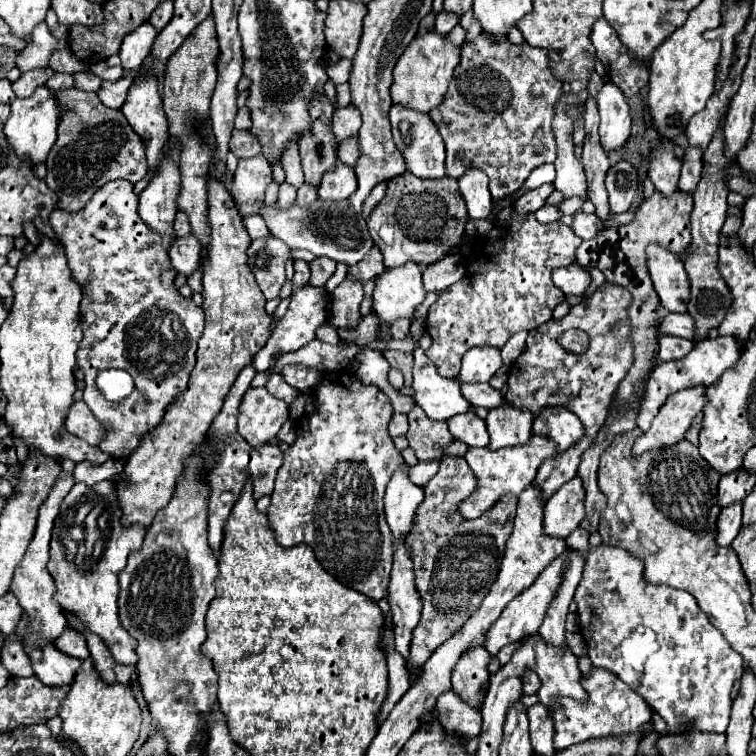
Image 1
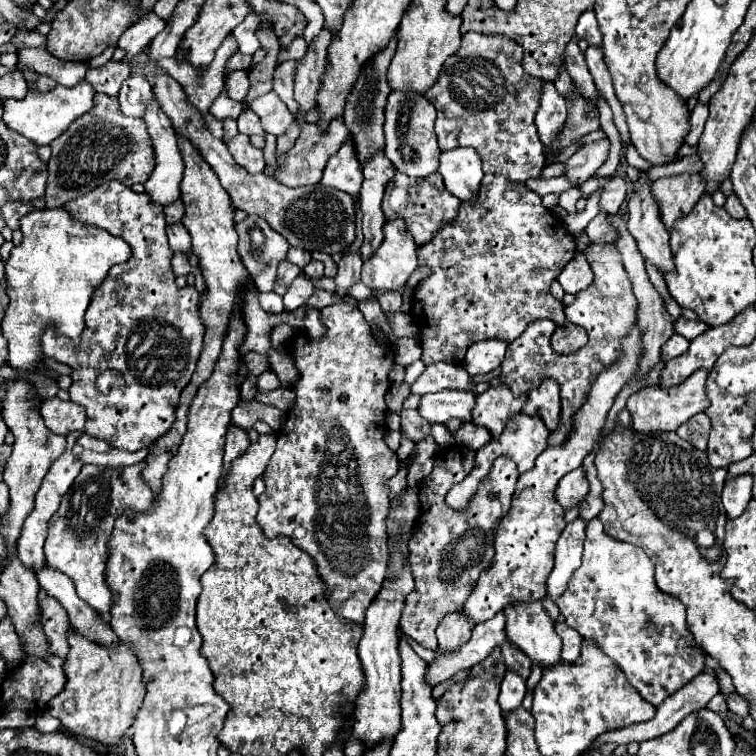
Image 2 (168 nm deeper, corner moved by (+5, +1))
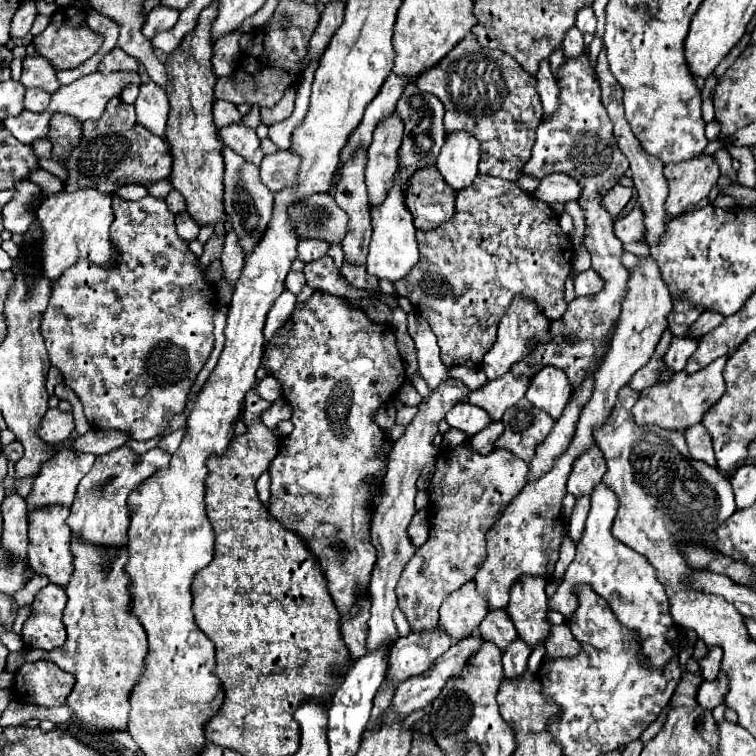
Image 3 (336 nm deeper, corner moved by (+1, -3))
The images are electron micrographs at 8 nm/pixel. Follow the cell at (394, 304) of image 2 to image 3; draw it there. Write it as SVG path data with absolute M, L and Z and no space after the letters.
M345 265L341 267L345 279L349 281L349 285L357 287L357 289L365 289L365 291L379 291L379 281L377 277L369 275L365 271L365 267L359 267L359 265Z

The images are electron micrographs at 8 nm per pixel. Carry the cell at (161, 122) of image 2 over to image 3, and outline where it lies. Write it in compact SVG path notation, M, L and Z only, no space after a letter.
M153 83L141 85L141 93L135 101L135 109L137 109L137 121L145 129L149 129L153 135L165 141L167 139L165 125L167 125L167 115L169 115L167 93Z

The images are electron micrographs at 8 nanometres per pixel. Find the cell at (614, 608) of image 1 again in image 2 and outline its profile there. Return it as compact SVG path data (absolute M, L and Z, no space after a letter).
M599 517L591 519L585 529L585 543L583 543L583 559L581 567L569 579L569 589L565 589L565 597L557 601L565 623L579 631L585 639L593 639L605 655L609 655L627 675L631 685L641 693L645 701L659 707L663 699L673 695L681 689L687 681L695 675L703 673L705 667L705 651L693 639L691 631L687 629L685 621L685 605L671 595L665 595L655 585L655 565L653 561L641 551L641 547L621 543L609 537L603 531Z

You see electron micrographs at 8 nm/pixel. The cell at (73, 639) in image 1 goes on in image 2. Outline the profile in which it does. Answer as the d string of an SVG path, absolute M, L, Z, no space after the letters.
M39 589L39 605L41 605L41 627L45 637L49 637L49 649L53 649L53 655L59 655L61 659L69 651L67 643L67 629L69 619L65 609L61 609L61 603L55 597L49 597L45 589Z

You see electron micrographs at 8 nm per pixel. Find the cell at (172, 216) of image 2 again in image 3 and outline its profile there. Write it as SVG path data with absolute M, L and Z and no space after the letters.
M171 189L171 191L169 191L169 195L165 197L165 201L167 201L167 207L169 207L169 211L171 211L173 215L181 215L181 213L185 213L185 211L187 211L185 199L183 199L183 197L181 197L181 193L177 193L175 189Z

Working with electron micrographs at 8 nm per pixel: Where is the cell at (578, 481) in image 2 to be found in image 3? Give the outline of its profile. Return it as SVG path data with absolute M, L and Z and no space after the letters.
M593 445L589 453L583 453L575 463L573 463L573 473L567 479L567 491L573 497L583 497L591 495L593 489L601 483L601 477L605 473L605 459L601 449Z

